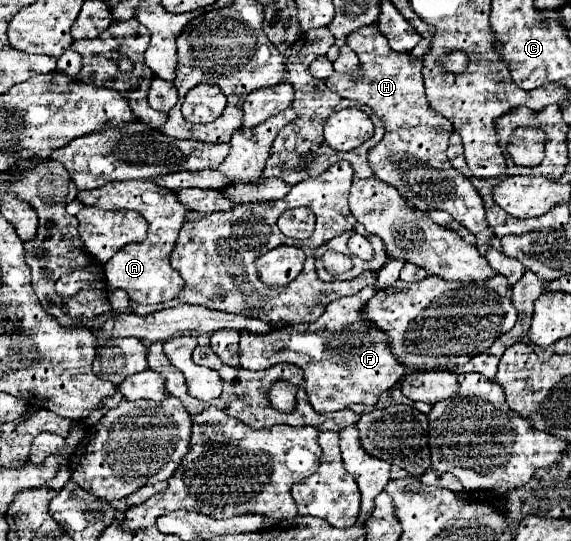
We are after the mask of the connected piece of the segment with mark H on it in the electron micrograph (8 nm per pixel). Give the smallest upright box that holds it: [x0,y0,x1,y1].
[325,25,495,257]

